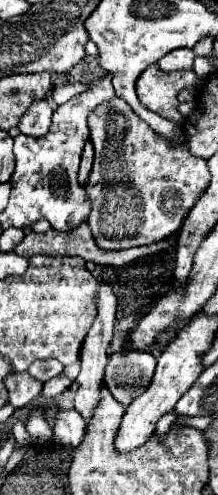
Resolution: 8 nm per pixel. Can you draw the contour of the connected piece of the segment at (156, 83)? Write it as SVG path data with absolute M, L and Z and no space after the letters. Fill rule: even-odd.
M157 63L149 65L137 79L137 97L153 113L159 113L175 123L181 123L183 117L177 113L177 93L181 89L193 89L197 75L189 71L161 71Z

